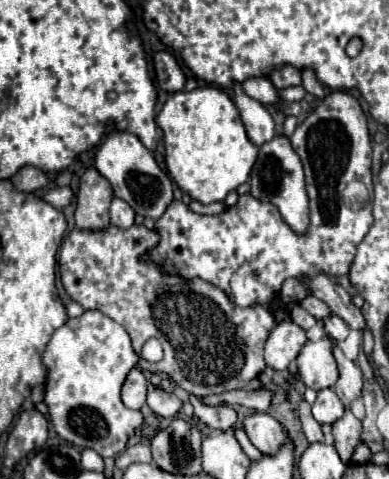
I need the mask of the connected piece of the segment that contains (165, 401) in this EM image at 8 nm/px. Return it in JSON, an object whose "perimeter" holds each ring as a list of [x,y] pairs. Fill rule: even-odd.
{"perimeter":[[[153,387],[147,395],[147,405],[151,407],[151,411],[157,415],[157,417],[165,417],[165,419],[171,419],[179,413],[179,409],[183,407],[183,401],[175,395],[175,393],[167,393],[159,387]]]}

